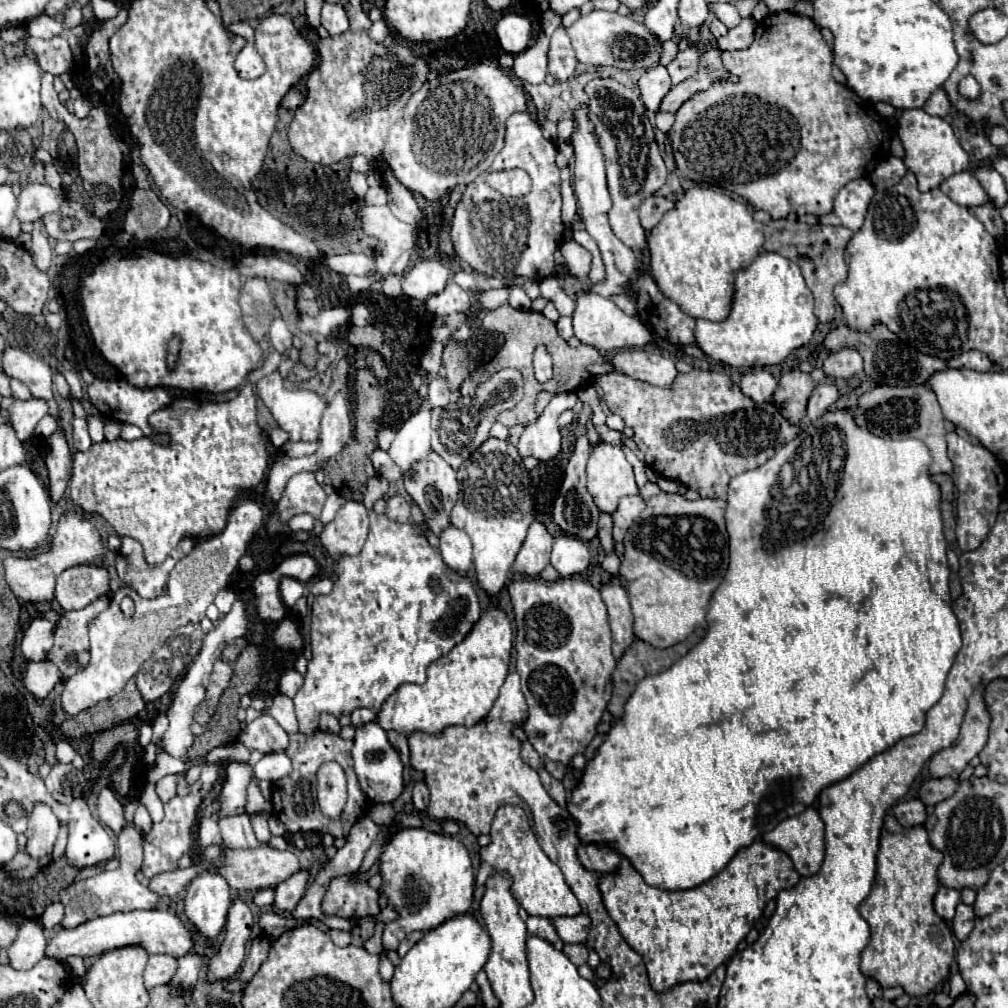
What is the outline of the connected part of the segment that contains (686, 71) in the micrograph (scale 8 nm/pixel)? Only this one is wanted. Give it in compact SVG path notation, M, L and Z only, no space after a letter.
M689 46L685 52L679 52L671 64L667 64L669 76L671 76L673 84L683 82L685 78L693 76L693 72L697 72L699 54L701 54L701 52L697 50L697 46Z

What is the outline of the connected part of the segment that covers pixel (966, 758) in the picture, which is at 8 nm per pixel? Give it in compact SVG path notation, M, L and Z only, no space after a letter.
M979 684L969 698L969 708L961 726L959 738L953 742L949 750L937 752L931 762L929 762L929 772L933 778L959 778L955 774L961 774L963 768L975 758L983 746L987 744L987 734L989 734L989 724L991 724L991 714L987 710L987 704L983 700L983 684Z

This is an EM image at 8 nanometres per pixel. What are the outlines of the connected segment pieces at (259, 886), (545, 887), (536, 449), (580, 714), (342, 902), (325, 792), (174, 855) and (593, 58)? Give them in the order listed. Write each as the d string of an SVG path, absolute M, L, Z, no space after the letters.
M263 844L255 850L227 850L227 856L221 860L221 872L237 894L275 888L279 882L293 876L297 870L299 870L299 860L293 852L289 852L289 850L281 852L267 844Z
M501 806L497 810L491 828L491 844L481 848L481 868L477 872L477 886L483 886L487 874L493 874L495 870L505 870L513 876L513 896L529 916L557 918L575 916L581 912L579 900L565 884L561 870L545 856L545 852L537 844L537 838L529 826L529 818L525 816L521 806Z
M565 392L554 396L554 398L541 412L535 424L529 424L519 442L517 450L519 454L525 456L535 456L539 460L551 460L559 454L561 450L561 434L557 420L564 411L575 406L578 396L575 392Z
M519 576L509 582L509 596L513 602L517 636L517 672L521 676L521 690L529 706L529 718L523 730L529 742L539 752L545 770L553 778L563 778L573 756L583 754L587 744L597 734L597 724L611 700L611 674L615 670L615 658L611 656L611 630L607 622L607 610L597 588L581 578L559 578L545 582L541 578L521 580Z
M337 876L327 886L321 910L325 916L361 920L379 914L377 898L377 890L373 890L365 880L355 880L355 876Z
M337 762L321 764L317 772L317 802L325 816L337 818L347 802L345 772Z
M207 764L201 770L201 778L191 786L191 792L187 796L183 796L183 798L175 796L165 804L165 818L159 824L155 824L149 834L145 834L145 862L143 862L141 870L143 870L143 874L147 878L153 878L153 876L157 876L161 872L167 872L167 870L175 870L179 858L189 852L191 828L193 828L195 820L197 820L197 808L199 808L203 796L217 782L217 776L219 776L217 764Z
M593 10L581 16L567 28L577 60L587 66L605 66L619 70L637 70L653 66L661 56L659 40L639 22L629 16L619 16L617 12Z

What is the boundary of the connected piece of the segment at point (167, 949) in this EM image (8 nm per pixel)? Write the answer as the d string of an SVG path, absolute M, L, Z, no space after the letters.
M133 910L133 912L117 912L111 916L101 916L97 920L89 920L71 930L59 930L45 948L45 956L63 962L69 956L97 956L113 948L141 944L149 954L169 954L173 958L181 958L189 954L195 946L197 932L189 922L183 922L175 912L167 910Z

